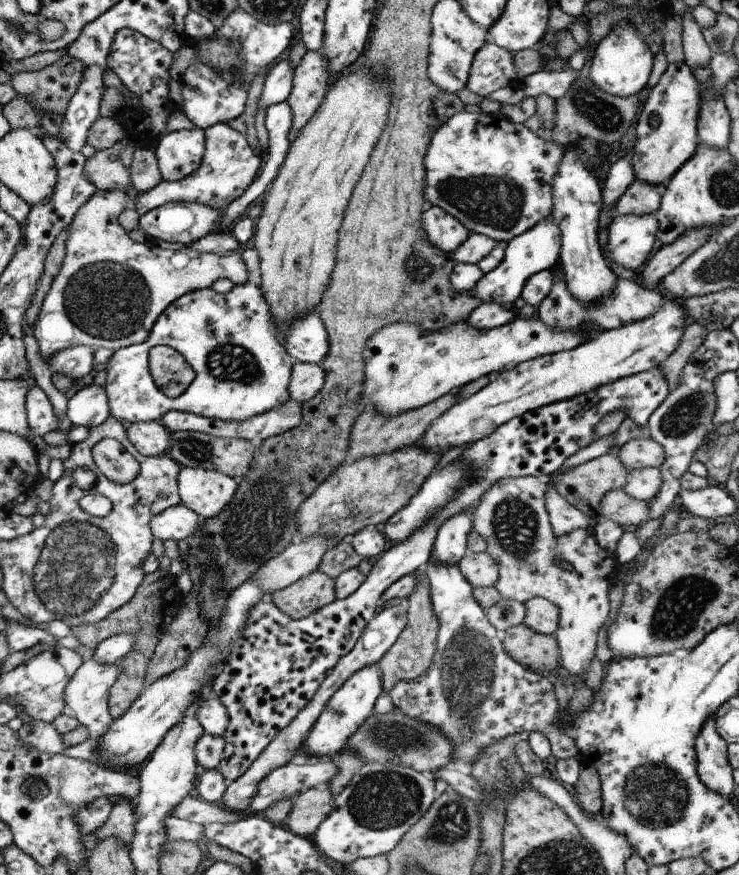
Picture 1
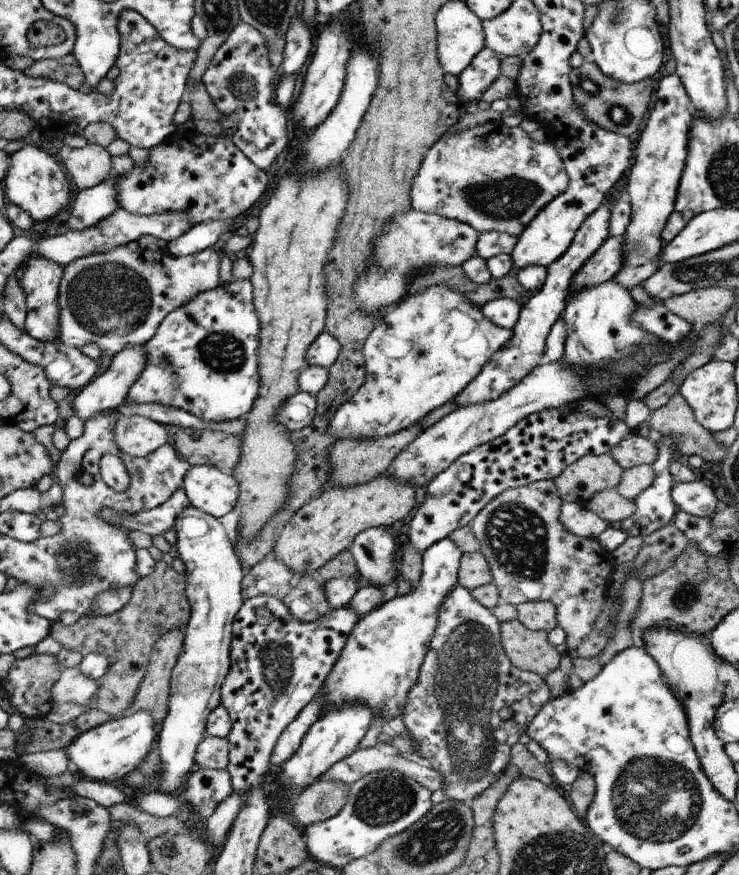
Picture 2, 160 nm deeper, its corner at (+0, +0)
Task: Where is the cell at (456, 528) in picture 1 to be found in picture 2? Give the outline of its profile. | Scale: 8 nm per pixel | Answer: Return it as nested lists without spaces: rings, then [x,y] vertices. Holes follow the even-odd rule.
[[[448,537],[434,543],[423,552],[422,572],[418,584],[416,584],[416,586],[414,586],[409,593],[401,596],[396,595],[389,601],[380,603],[373,611],[365,614],[363,618],[359,620],[356,627],[354,627],[353,631],[349,634],[349,640],[345,644],[345,648],[341,652],[340,658],[336,663],[334,663],[332,671],[330,671],[328,678],[325,680],[324,686],[320,690],[321,694],[323,695],[324,714],[330,713],[331,711],[336,711],[345,705],[365,705],[373,713],[374,719],[377,717],[384,717],[383,720],[386,721],[386,725],[389,720],[394,718],[394,716],[402,716],[403,711],[405,710],[405,704],[409,700],[407,696],[410,694],[411,689],[414,688],[414,686],[419,682],[422,663],[424,662],[430,643],[435,635],[435,630],[438,628],[438,611],[440,610],[442,601],[450,594],[450,591],[457,586],[457,572],[462,555],[463,552]]]

